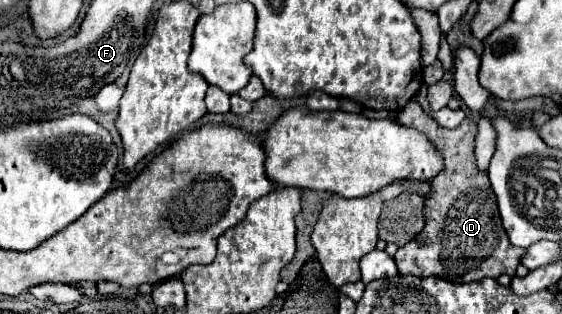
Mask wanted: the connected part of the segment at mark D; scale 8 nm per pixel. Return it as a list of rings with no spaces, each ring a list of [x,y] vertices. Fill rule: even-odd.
[[[414,99],[408,107],[398,111],[396,119],[400,125],[426,133],[428,141],[442,153],[444,159],[444,169],[430,181],[430,193],[424,197],[424,229],[394,255],[398,273],[416,277],[436,275],[452,283],[470,283],[484,277],[496,279],[500,275],[514,277],[524,249],[510,245],[488,175],[476,169],[476,123],[468,117],[460,127],[446,129],[438,125]]]

